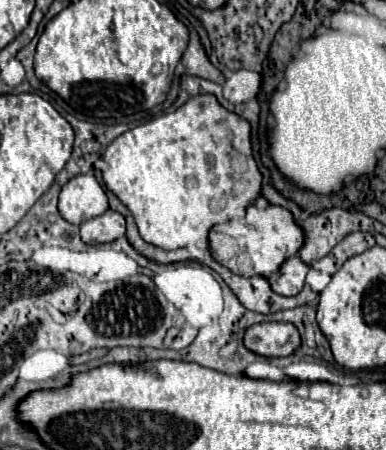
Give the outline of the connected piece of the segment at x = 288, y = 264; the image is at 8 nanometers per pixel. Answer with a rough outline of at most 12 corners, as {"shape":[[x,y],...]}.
{"shape":[[298,256],[282,262],[268,284],[276,294],[296,296],[308,266]]}

